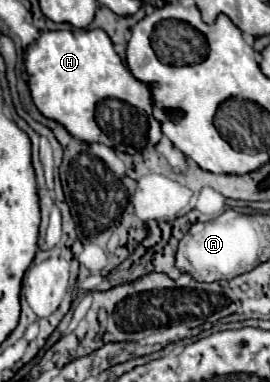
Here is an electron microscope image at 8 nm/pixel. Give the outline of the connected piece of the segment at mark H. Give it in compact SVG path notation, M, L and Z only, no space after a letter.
M103 30L41 32L41 36L25 52L25 68L29 74L29 90L39 112L63 124L67 132L77 140L85 144L99 142L127 154L137 154L145 148L157 146L161 140L161 124L151 114L151 86L131 74L127 64L123 64L121 56L115 52L111 38Z

